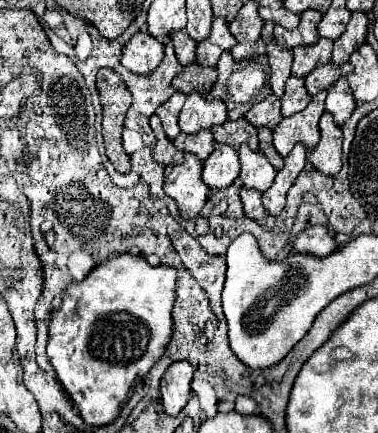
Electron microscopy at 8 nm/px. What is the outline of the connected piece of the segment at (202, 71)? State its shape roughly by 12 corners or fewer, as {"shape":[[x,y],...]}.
{"shape":[[183,67],[171,85],[183,93],[207,95],[217,79],[215,67]]}

